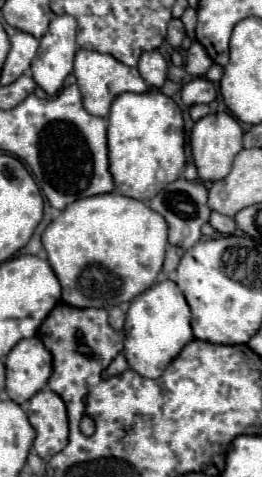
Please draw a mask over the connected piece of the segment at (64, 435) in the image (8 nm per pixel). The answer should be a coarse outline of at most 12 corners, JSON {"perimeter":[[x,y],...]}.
{"perimeter":[[50,389],[26,407],[34,451],[48,461],[68,443],[64,401]]}

